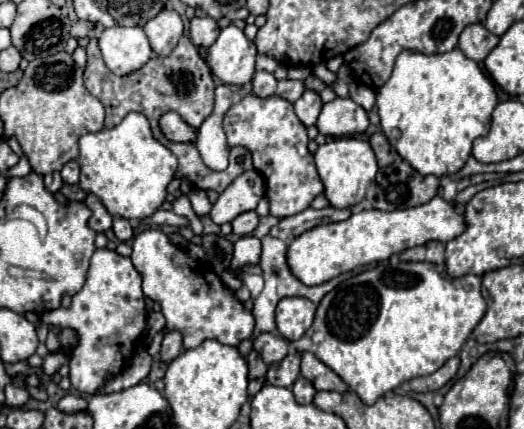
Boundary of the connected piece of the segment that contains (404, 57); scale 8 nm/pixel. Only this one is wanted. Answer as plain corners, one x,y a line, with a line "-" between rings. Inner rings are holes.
458,48
432,56
402,52
390,80
376,94
380,124
390,146
416,172
436,178
462,170
472,154
472,142
488,134
496,104
492,80

